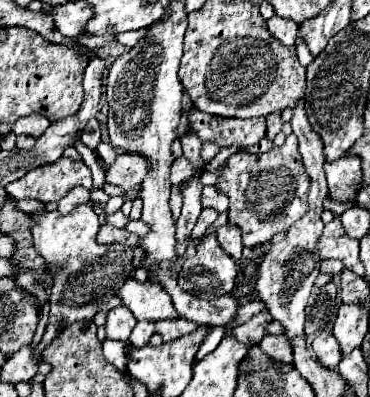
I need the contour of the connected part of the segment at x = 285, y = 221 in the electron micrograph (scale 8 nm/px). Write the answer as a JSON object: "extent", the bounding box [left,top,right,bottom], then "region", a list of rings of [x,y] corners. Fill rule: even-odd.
{"extent":[215,135,309,247],"region":[[[289,135],[285,145],[275,151],[231,155],[223,163],[223,173],[219,175],[215,187],[219,193],[229,197],[229,223],[239,227],[243,245],[255,247],[271,241],[273,235],[287,231],[297,219],[301,219],[301,215],[305,215],[305,211],[309,211],[309,183],[309,175],[297,149],[297,137]]]}

